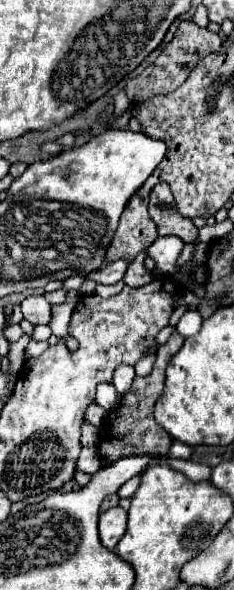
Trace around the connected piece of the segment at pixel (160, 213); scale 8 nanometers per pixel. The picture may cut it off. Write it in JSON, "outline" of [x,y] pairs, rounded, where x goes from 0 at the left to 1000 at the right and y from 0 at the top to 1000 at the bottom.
{"outline":[[[679,310],[654,327],[645,327],[645,344],[637,344],[637,364],[671,378],[679,398],[748,398],[782,405],[782,412],[833,412],[850,388],[816,378],[816,371],[765,364],[739,331],[714,317],[714,310]]]}

